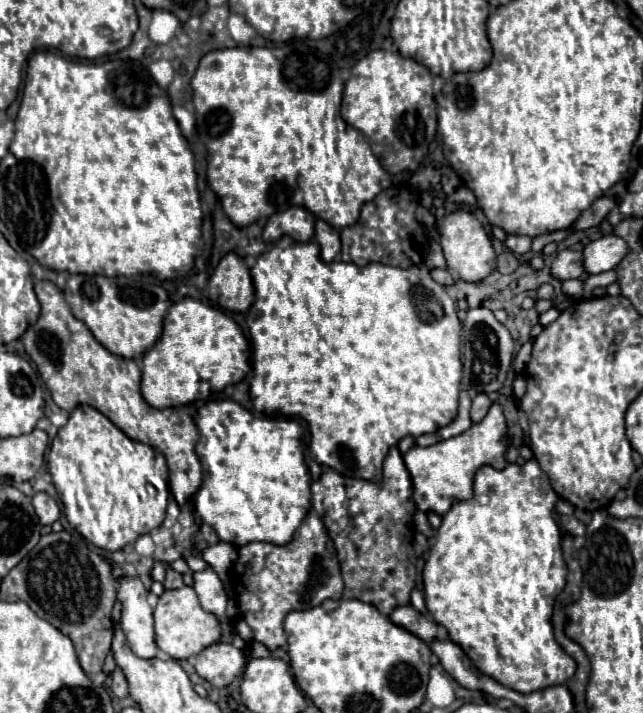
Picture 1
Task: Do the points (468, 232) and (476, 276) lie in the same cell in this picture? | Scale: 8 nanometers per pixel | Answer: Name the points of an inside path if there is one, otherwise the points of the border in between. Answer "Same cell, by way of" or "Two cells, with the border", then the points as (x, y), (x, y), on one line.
Same cell, by way of (460, 260)

